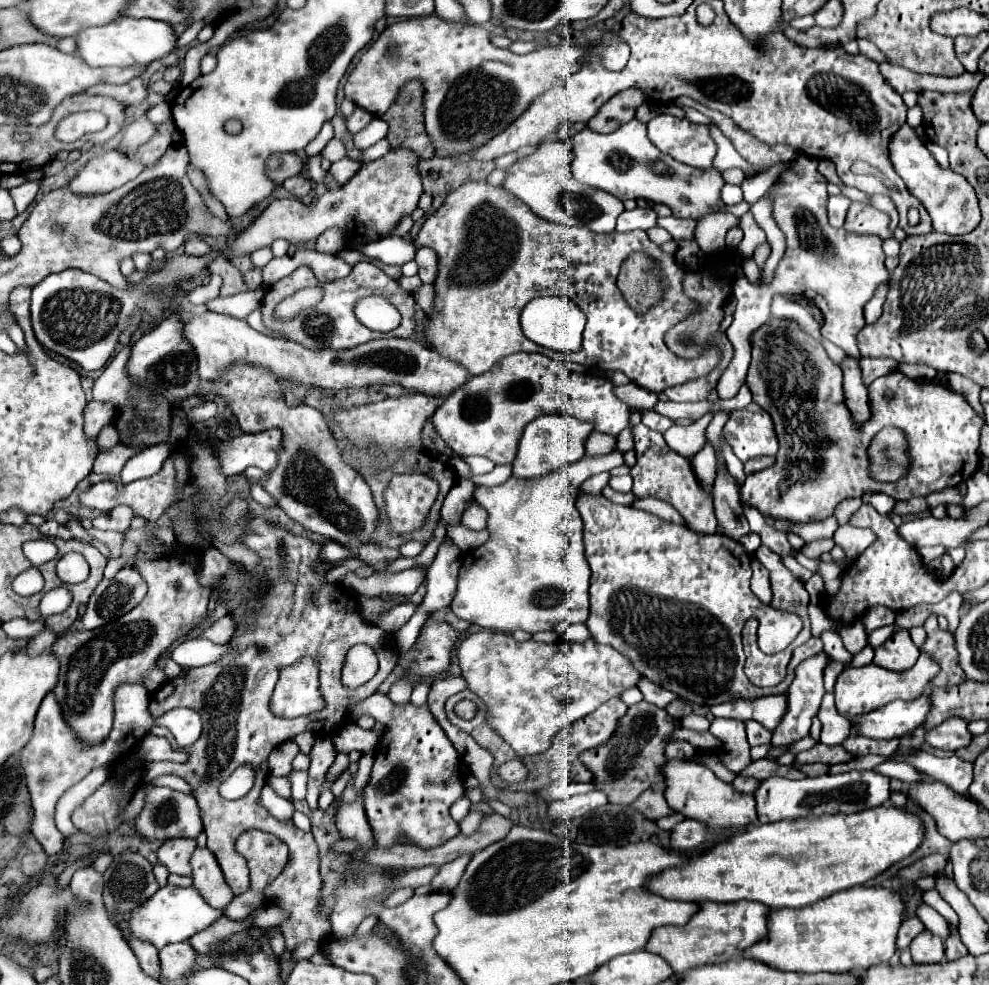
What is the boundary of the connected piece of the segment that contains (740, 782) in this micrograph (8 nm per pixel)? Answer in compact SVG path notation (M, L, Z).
M735 777L733 779L733 783L731 783L737 791L741 791L741 793L747 793L747 795L755 795L755 791L759 789L759 781L757 779L751 779L751 777Z

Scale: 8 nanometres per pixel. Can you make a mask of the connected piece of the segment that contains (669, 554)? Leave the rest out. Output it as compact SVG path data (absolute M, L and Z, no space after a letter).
M579 491L577 495L577 511L581 513L581 519L585 523L585 529L583 529L583 535L585 535L585 557L589 561L589 567L591 567L591 587L589 587L589 601L591 601L591 609L589 609L589 619L587 619L587 629L591 631L593 639L597 643L605 643L605 645L611 645L615 647L621 655L629 657L629 661L633 663L633 667L643 675L647 677L649 681L677 693L681 699L689 701L689 703L697 703L697 705L719 705L719 703L725 703L725 701L735 701L735 699L755 699L755 697L761 697L761 695L783 695L791 681L793 681L793 671L795 667L811 657L813 653L819 653L823 649L823 643L819 637L811 637L805 645L797 647L793 651L793 657L791 657L791 663L789 663L789 669L787 669L787 677L777 685L777 687L769 687L769 689L755 689L749 679L745 677L745 671L743 671L743 665L745 665L745 653L743 653L743 645L741 645L741 629L743 629L743 621L747 621L749 617L757 617L759 615L759 608L765 609L767 605L761 603L753 591L749 589L749 581L751 581L751 557L749 553L743 549L743 545L727 535L701 535L701 533L695 533L691 529L687 529L685 525L679 525L679 523L671 523L671 521L665 521L649 511L643 511L643 509L635 509L635 507L627 507L627 505L615 505L611 503L609 499L605 499L601 493L583 493Z

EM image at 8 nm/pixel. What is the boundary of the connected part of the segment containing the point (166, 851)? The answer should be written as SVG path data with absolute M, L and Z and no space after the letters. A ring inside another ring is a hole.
M169 839L159 847L157 859L177 875L193 875L191 863L189 863L193 851L195 851L193 839Z

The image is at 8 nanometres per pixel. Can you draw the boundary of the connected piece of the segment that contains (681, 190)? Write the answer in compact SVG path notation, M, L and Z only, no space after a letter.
M637 119L607 135L595 133L591 129L579 131L573 139L573 153L573 171L577 181L603 189L621 201L647 199L653 203L663 203L673 211L675 217L695 221L725 209L725 203L721 201L721 187L725 185L723 173L715 167L697 169L661 153L653 141L649 141L647 125Z

